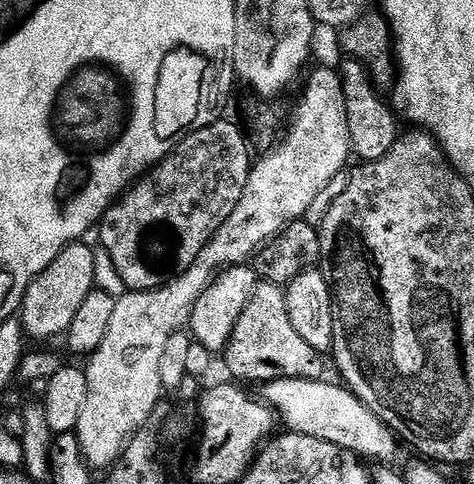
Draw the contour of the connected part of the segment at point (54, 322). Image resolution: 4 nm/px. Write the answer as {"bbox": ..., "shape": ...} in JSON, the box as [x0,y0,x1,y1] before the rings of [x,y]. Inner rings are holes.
{"bbox":[21,240,96,339],"shape":[[[80,240],[65,247],[29,284],[23,297],[21,319],[23,329],[28,339],[55,338],[66,335],[67,329],[73,324],[73,316],[77,316],[81,304],[85,304],[85,296],[96,289],[95,284],[95,250],[86,246],[86,241]]]}

